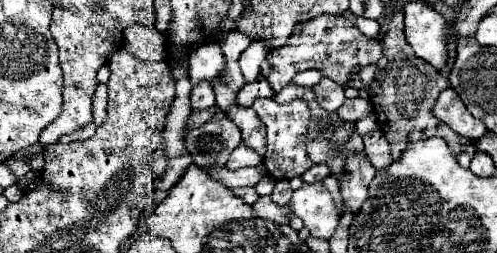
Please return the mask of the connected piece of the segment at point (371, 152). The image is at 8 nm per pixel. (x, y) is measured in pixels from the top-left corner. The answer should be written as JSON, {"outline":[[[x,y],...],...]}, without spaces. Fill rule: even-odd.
{"outline":[[[374,131],[374,133],[364,135],[364,145],[366,145],[364,153],[370,159],[370,163],[374,165],[374,169],[376,171],[386,171],[388,165],[392,163],[392,157],[390,157],[388,141],[384,139],[382,131]]]}

